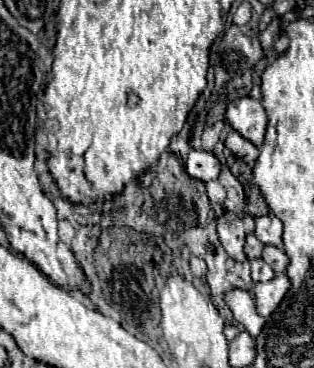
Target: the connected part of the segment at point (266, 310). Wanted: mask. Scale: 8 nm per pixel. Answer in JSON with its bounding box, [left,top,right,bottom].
[254,273,290,317]

